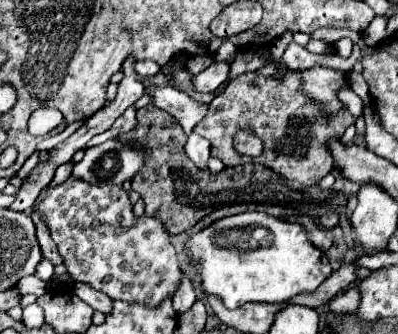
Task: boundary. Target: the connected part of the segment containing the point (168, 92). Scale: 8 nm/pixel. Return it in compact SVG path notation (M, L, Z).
M147 86L147 96L151 98L153 106L169 112L171 116L177 116L186 135L193 132L193 126L207 112L207 104L193 104L193 100L189 100L189 96L185 96L183 92L177 92L171 86L157 86L153 90L151 90L151 86Z

